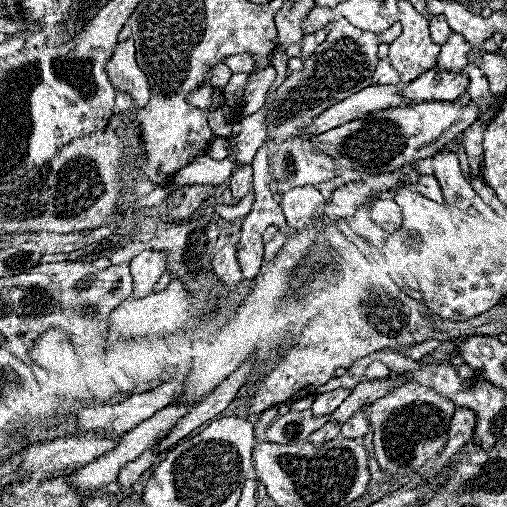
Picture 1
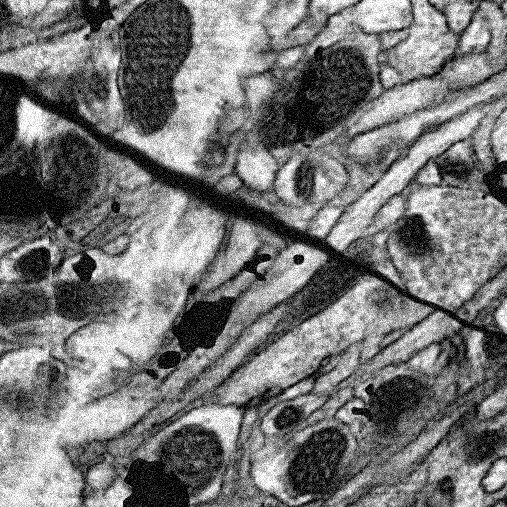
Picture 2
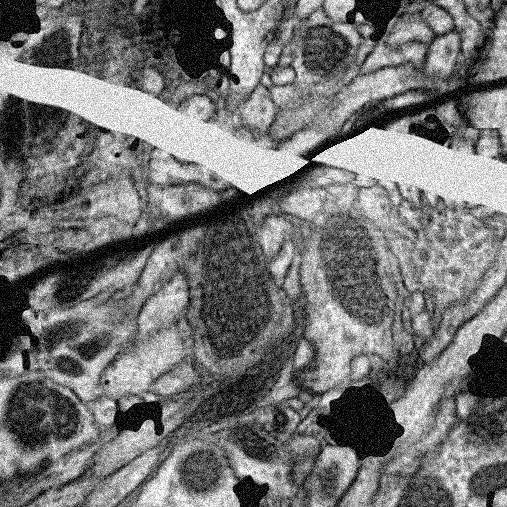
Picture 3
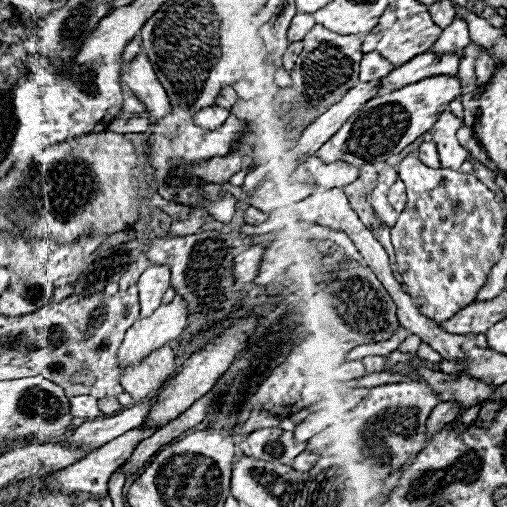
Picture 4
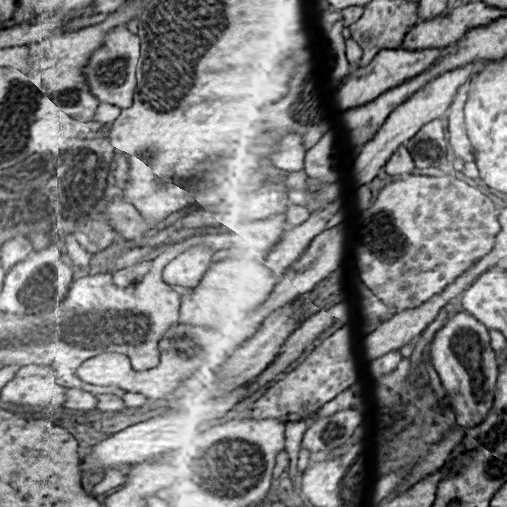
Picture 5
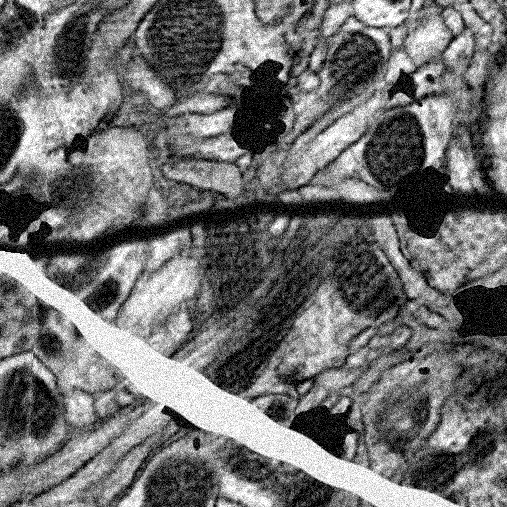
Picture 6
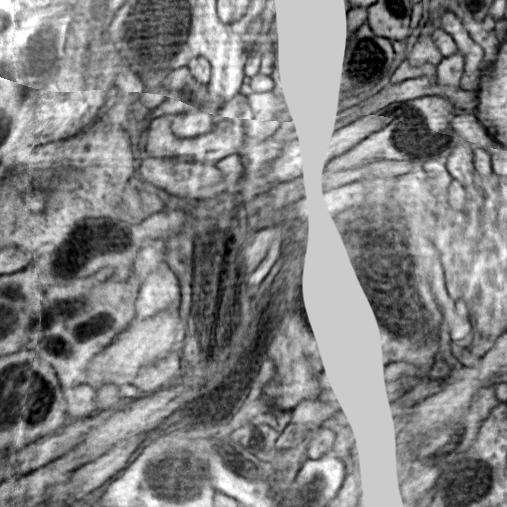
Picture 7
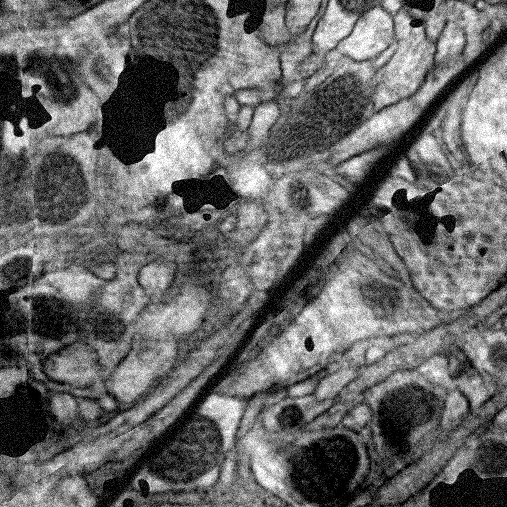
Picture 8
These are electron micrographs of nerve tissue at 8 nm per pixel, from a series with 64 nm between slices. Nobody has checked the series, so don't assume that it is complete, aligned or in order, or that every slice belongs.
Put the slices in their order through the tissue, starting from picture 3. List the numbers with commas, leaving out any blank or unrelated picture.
3, 7, 6, 4, 1, 8, 2, 5

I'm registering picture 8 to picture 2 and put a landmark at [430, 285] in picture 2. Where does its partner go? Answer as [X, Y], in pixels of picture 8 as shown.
[437, 285]

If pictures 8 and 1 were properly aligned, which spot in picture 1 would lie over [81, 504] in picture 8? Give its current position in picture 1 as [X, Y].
[63, 502]

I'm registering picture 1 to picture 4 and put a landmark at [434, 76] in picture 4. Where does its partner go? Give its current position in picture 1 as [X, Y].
[433, 101]

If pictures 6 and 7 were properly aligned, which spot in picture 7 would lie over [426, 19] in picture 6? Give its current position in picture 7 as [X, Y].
[421, 37]

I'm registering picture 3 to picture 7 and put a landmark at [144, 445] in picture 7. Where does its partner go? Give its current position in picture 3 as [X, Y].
[172, 443]

